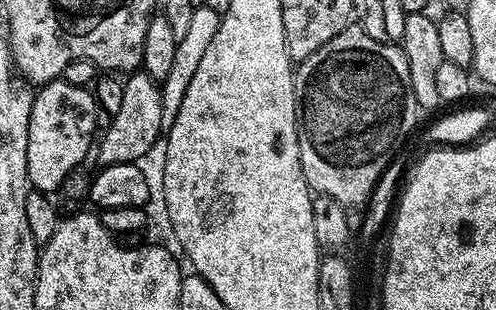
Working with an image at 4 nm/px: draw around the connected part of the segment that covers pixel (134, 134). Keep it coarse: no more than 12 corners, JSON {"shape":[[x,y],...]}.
{"shape":[[134,73],[96,143],[99,164],[138,163],[164,135],[159,80]]}

